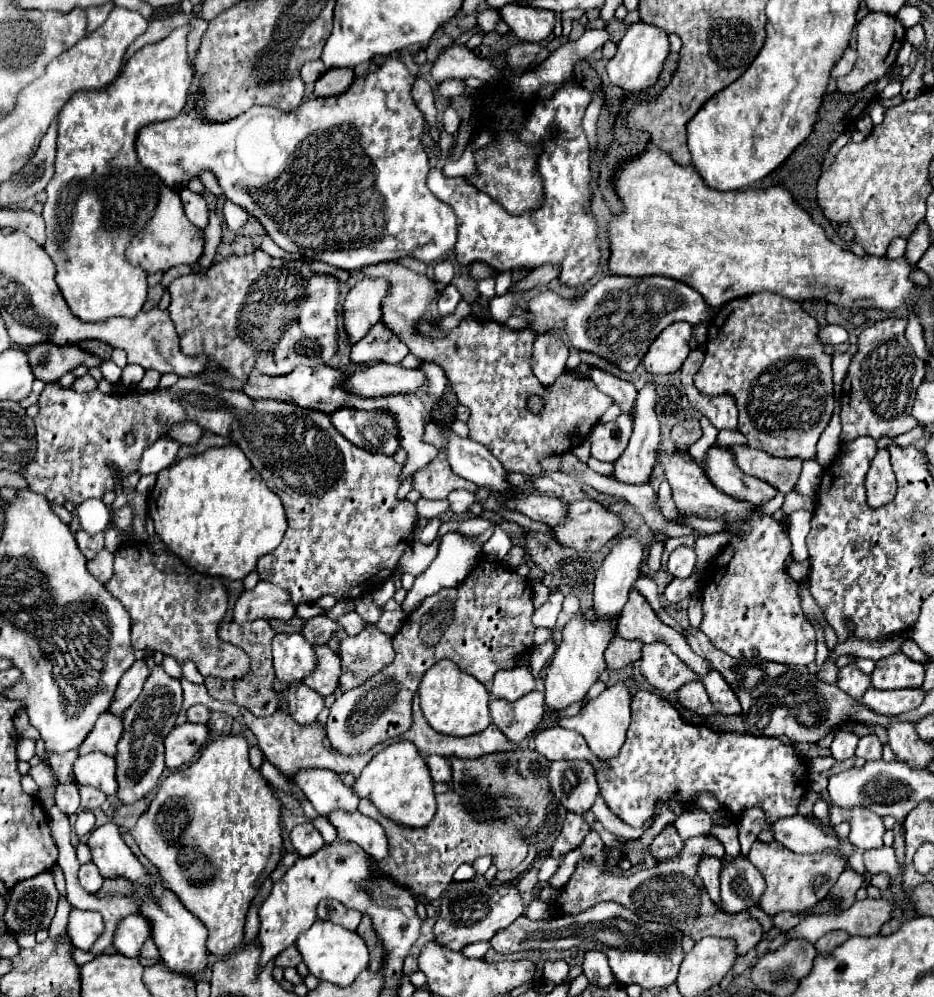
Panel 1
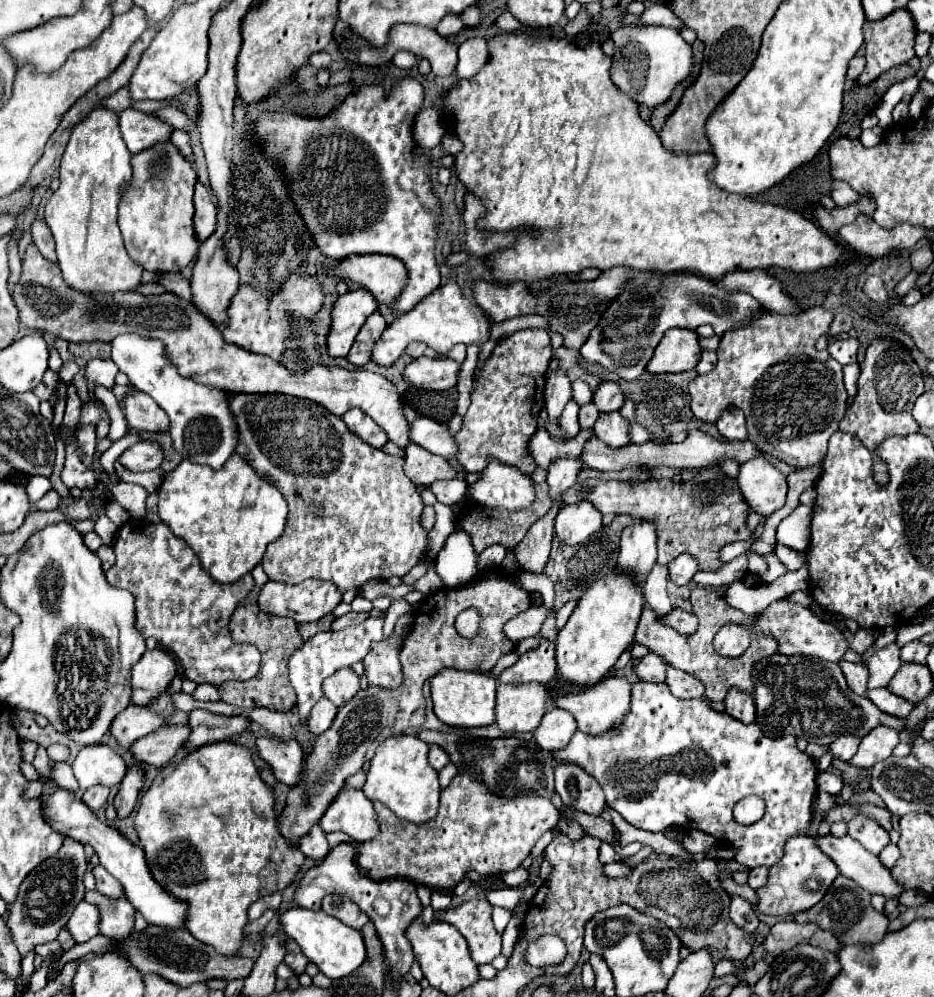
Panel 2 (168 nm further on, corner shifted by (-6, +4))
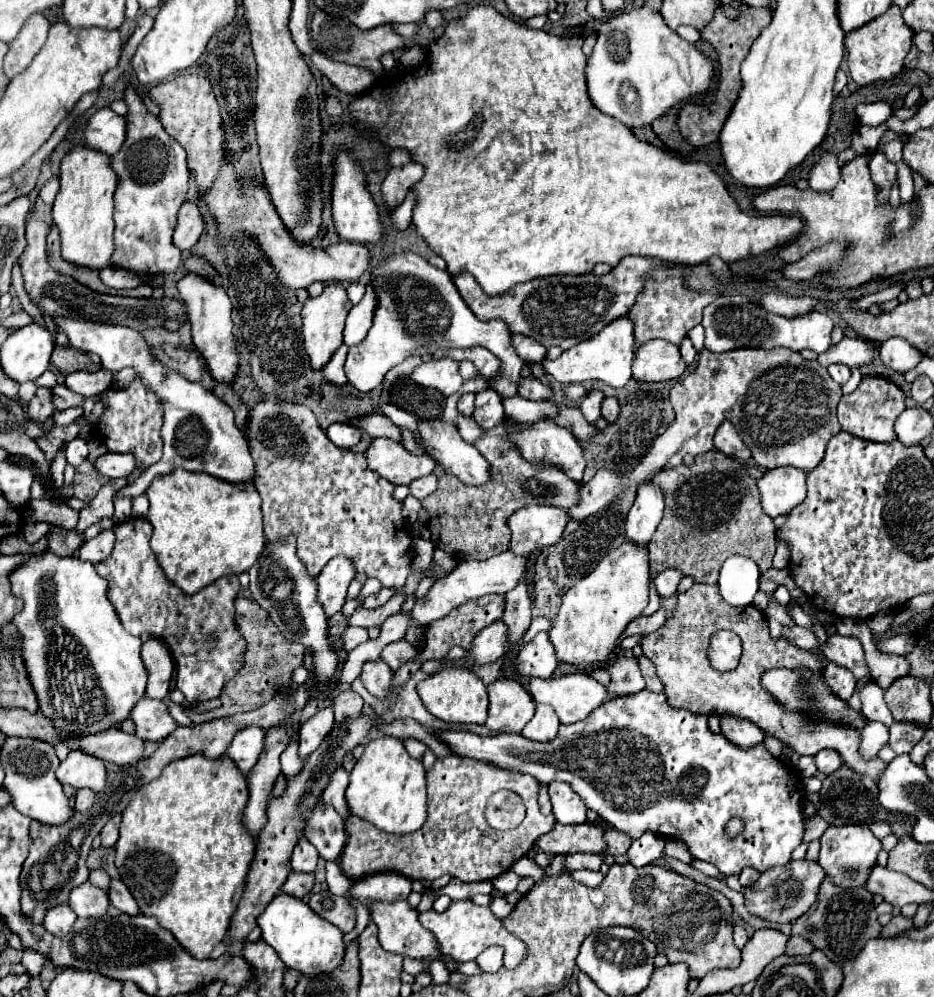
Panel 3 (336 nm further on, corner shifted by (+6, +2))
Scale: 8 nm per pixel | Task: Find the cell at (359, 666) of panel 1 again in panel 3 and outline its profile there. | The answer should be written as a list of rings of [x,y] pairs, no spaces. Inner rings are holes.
[[[381,658],[363,664],[361,682],[373,696],[381,700],[385,700],[391,694],[391,678],[393,678],[393,670]]]

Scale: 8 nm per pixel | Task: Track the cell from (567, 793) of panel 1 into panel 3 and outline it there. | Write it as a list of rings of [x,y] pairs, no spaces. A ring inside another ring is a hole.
[[[551,782],[549,796],[553,802],[553,814],[561,824],[581,824],[587,820],[587,806],[581,796],[567,782]]]

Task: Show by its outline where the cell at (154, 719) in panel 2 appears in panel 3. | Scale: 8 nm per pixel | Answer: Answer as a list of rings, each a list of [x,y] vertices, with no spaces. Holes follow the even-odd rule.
[[[143,698],[129,714],[129,720],[135,724],[135,736],[141,740],[163,740],[177,728],[163,700]]]

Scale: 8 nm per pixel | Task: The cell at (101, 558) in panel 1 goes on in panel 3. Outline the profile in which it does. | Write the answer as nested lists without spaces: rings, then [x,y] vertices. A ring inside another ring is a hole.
[[[113,528],[103,530],[97,538],[85,542],[85,544],[79,548],[79,558],[81,558],[81,560],[87,560],[87,562],[91,562],[91,564],[97,564],[97,562],[105,560],[105,558],[111,554],[113,544],[115,544]]]

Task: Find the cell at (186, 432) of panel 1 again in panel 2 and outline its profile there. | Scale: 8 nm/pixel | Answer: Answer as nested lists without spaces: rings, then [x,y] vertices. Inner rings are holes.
[[[131,390],[121,406],[121,412],[127,420],[127,426],[133,430],[147,430],[147,432],[167,432],[169,430],[169,418],[155,400],[145,396],[145,392]]]

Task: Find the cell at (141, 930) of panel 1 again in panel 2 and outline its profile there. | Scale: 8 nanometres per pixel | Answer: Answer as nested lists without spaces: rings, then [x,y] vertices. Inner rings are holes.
[[[87,892],[85,900],[95,904],[99,908],[101,920],[99,920],[99,932],[107,938],[121,940],[121,936],[127,936],[129,930],[133,930],[135,920],[135,908],[125,900],[113,900],[103,896],[101,892]]]

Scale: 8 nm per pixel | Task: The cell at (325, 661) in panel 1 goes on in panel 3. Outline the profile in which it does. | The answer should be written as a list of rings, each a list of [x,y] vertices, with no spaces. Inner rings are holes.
[[[345,690],[345,692],[341,692],[341,694],[337,694],[333,698],[333,706],[331,708],[335,712],[335,720],[341,722],[347,716],[353,716],[355,718],[361,712],[361,708],[363,708],[363,700],[353,690]]]

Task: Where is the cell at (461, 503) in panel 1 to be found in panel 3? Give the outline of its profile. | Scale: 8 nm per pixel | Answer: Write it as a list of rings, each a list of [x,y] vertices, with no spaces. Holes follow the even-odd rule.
[[[429,474],[423,478],[417,478],[415,482],[411,482],[411,494],[419,500],[425,500],[429,494],[433,494],[437,490],[437,476]]]

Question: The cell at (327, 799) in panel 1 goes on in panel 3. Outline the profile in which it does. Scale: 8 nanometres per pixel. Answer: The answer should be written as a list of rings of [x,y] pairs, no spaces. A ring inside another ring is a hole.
[[[253,726],[237,732],[225,756],[233,758],[243,774],[249,774],[249,770],[253,770],[253,766],[257,764],[257,758],[261,758],[261,750],[265,750],[265,734],[267,732],[263,728]]]

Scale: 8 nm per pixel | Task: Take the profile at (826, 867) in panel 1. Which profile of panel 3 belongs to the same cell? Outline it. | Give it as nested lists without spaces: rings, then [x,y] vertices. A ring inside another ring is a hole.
[[[805,858],[791,860],[785,866],[769,868],[759,876],[759,880],[753,886],[747,886],[743,890],[745,906],[751,914],[769,922],[793,922],[795,918],[799,918],[811,908],[823,878],[825,878],[825,872],[815,860],[805,860]]]

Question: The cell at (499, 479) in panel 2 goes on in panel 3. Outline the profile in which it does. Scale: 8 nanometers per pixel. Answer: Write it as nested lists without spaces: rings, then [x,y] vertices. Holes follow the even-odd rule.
[[[439,420],[421,422],[419,430],[423,440],[427,442],[427,454],[435,462],[439,462],[447,474],[457,476],[467,486],[483,486],[485,482],[489,482],[489,462],[475,446],[461,440],[453,424]]]

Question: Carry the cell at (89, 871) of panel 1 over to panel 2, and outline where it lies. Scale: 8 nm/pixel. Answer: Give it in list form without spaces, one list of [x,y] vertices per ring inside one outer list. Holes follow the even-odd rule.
[[[95,866],[93,874],[95,874],[95,880],[97,880],[97,890],[101,894],[105,894],[109,898],[123,898],[125,896],[121,882],[117,878],[113,878],[109,872],[105,872],[105,868]]]

